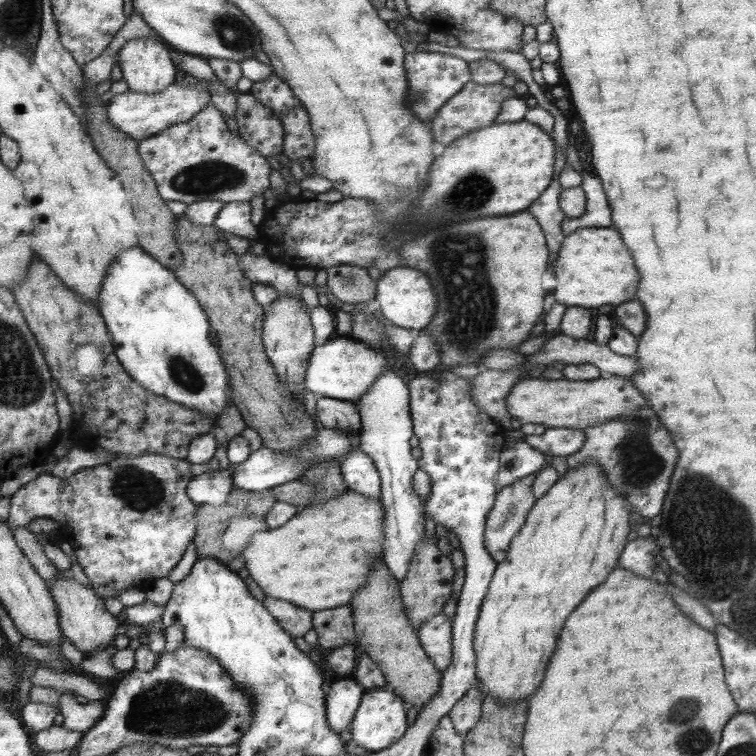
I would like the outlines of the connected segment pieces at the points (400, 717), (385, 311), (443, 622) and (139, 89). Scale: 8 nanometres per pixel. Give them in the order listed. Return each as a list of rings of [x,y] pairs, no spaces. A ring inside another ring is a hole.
[[[388,687],[364,689],[359,700],[359,706],[353,714],[349,726],[350,742],[369,750],[369,752],[382,751],[395,744],[406,732],[407,718],[406,705],[401,697]]]
[[[407,266],[387,269],[373,284],[372,289],[372,298],[377,300],[377,304],[379,304],[379,313],[391,324],[419,331],[434,320],[438,294],[435,293],[435,290],[431,290],[429,280],[421,272],[417,272],[413,268],[407,268]]]
[[[439,612],[423,623],[417,632],[418,642],[440,673],[447,670],[453,658],[450,644],[451,620],[443,612]]]
[[[134,39],[128,41],[116,55],[116,65],[121,69],[122,79],[127,82],[128,90],[135,93],[150,93],[155,95],[173,83],[175,68],[167,56],[167,50],[161,42],[147,39]]]

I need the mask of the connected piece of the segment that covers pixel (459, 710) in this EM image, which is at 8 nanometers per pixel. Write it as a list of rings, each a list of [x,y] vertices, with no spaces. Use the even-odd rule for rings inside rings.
[[[471,686],[470,690],[467,690],[466,694],[448,712],[449,720],[451,720],[451,724],[454,725],[459,735],[463,736],[479,721],[481,698],[482,693],[477,691],[475,686]]]

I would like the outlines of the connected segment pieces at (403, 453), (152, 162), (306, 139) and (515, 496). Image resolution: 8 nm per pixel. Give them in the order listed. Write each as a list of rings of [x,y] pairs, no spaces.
[[[387,367],[370,390],[357,400],[361,421],[358,450],[367,454],[379,473],[380,498],[385,508],[385,539],[381,547],[383,562],[400,584],[415,546],[424,535],[424,508],[411,485],[411,476],[417,470],[417,461],[411,456],[409,438],[413,436],[409,415],[408,386],[391,367]]]
[[[212,105],[187,122],[174,124],[155,136],[138,141],[138,153],[157,182],[158,195],[166,202],[175,200],[187,205],[200,200],[248,202],[255,194],[263,194],[269,186],[272,166],[227,129],[222,112]]]
[[[272,72],[269,78],[261,80],[260,83],[253,82],[250,88],[247,94],[262,102],[264,106],[271,108],[271,111],[275,112],[278,119],[282,121],[283,132],[285,133],[283,136],[282,154],[290,161],[298,161],[301,158],[313,160],[316,141],[311,129],[310,116],[302,108],[301,102],[293,96],[290,86],[282,78],[277,78]]]
[[[535,473],[527,474],[527,476],[500,488],[494,506],[485,517],[484,548],[496,564],[506,558],[506,553],[510,549],[510,541],[514,539],[515,535],[518,535],[518,531],[526,523],[526,517],[529,515],[530,509],[534,507],[536,497],[532,491],[532,486],[535,477]]]

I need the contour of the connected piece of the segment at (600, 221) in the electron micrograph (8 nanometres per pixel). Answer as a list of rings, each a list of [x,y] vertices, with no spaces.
[[[584,170],[580,176],[580,187],[586,198],[585,211],[577,218],[564,217],[561,221],[561,230],[565,236],[578,228],[607,228],[611,224],[611,212],[601,188],[601,181]]]

